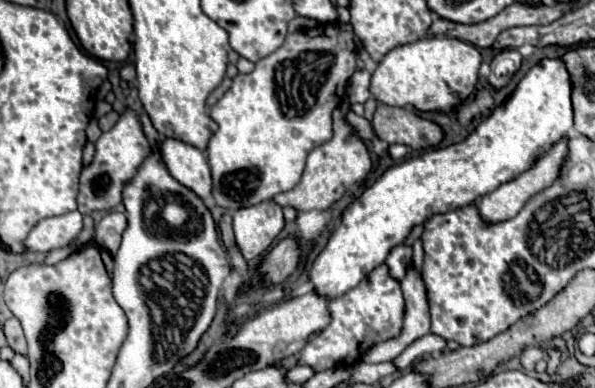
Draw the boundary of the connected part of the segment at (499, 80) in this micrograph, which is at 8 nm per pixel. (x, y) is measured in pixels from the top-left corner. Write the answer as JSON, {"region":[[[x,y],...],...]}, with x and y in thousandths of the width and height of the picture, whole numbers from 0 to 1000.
{"region":[[[849,126],[839,131],[829,157],[825,157],[825,193],[822,193],[822,219],[839,235],[842,224],[849,224],[855,214],[855,204],[869,188],[869,178],[876,173],[876,142],[866,126]]]}

